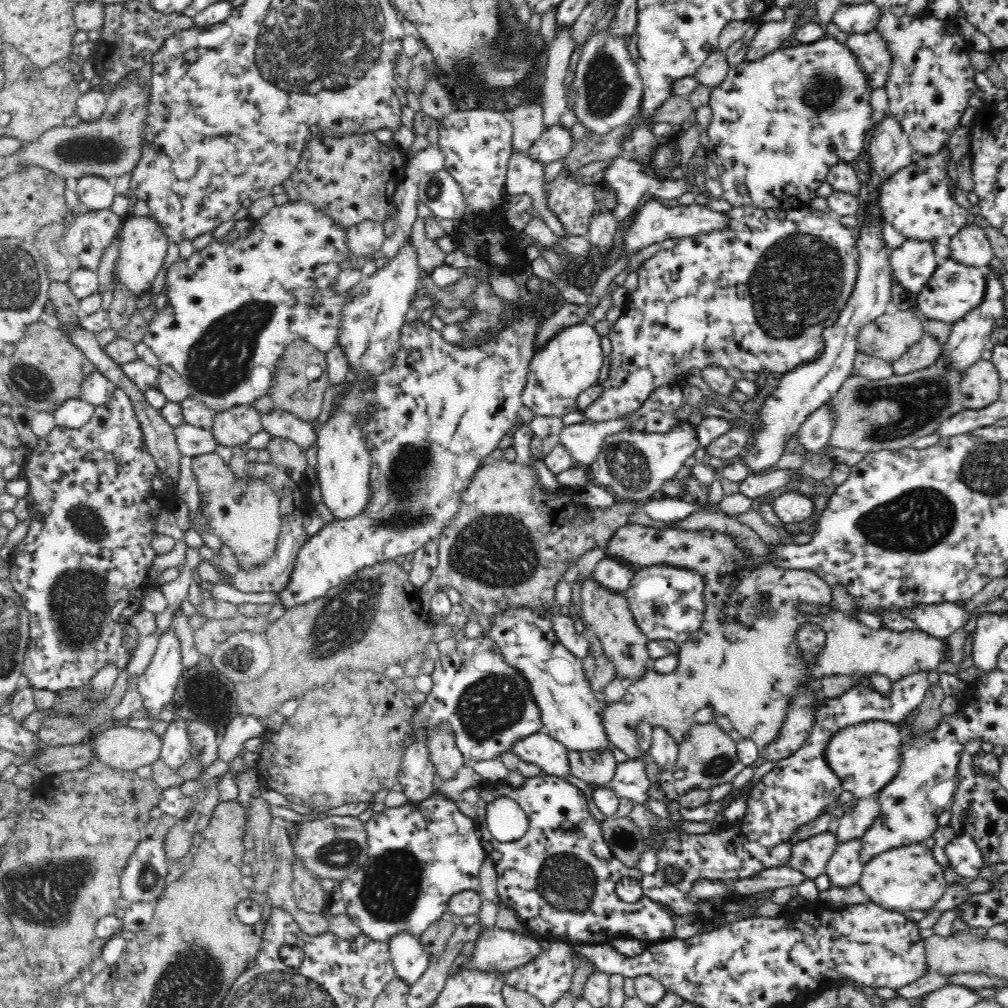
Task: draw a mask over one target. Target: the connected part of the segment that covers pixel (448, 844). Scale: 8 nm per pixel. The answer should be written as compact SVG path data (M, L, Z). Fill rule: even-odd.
M432 791L427 800L422 802L408 801L400 807L386 807L382 812L374 813L370 820L365 823L365 828L367 831L367 842L369 843L369 852L365 864L362 864L362 867L358 868L353 874L350 874L348 878L340 881L337 889L342 892L343 902L346 907L345 915L351 918L351 921L361 930L361 934L365 934L368 939L376 942L389 943L393 936L402 934L402 932L407 932L412 936L416 936L416 938L420 938L423 932L434 922L448 915L448 902L452 895L464 890L480 890L479 873L483 864L482 862L487 858L487 854L482 849L482 841L480 841L481 833L478 831L475 820L465 816L459 810L455 800L444 797L440 791Z

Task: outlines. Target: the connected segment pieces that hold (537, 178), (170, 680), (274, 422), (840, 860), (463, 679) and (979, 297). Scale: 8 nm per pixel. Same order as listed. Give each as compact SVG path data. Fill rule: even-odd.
M527 153L511 154L505 186L510 195L529 194L532 197L534 208L540 213L544 223L560 236L570 235L562 230L558 219L546 208L545 194L542 185L543 168L546 164L534 162L527 158Z
M170 628L159 638L150 662L136 678L148 720L158 719L166 704L171 702L183 670L179 640Z
M278 410L271 411L261 416L262 428L271 436L290 439L304 452L312 448L318 440L318 432L322 428L322 422L307 421L298 418L291 412Z
M854 840L838 845L834 849L823 873L830 879L831 887L845 888L859 882L864 866L859 859L861 848L861 840Z
M488 637L463 638L457 642L451 652L446 655L440 654L438 659L433 660L427 671L433 682L432 688L424 694L424 700L412 715L409 735L403 742L404 749L412 746L416 740L420 740L424 734L427 742L428 736L432 736L432 732L441 726L441 728L449 728L456 748L461 752L466 763L471 765L480 760L500 759L502 754L513 752L519 741L544 730L538 707L531 699L524 677L502 660L495 650L494 643Z
M947 258L945 262L936 268L924 290L918 294L917 313L923 319L934 319L937 321L956 323L972 310L976 310L984 302L986 296L987 269L977 266L962 266Z

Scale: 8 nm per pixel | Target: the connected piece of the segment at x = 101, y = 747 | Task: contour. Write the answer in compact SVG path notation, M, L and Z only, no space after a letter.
M111 727L102 732L92 745L102 764L135 771L160 758L162 737L151 728Z

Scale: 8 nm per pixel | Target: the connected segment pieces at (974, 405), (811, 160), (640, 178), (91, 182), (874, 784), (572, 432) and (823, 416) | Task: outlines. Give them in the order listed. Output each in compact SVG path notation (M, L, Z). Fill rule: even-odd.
M988 360L970 366L960 381L960 393L965 409L980 411L1000 396L999 374Z
M832 36L733 64L726 78L713 88L708 102L712 117L706 128L706 156L713 158L718 166L721 199L732 208L748 204L777 211L801 209L812 204L818 188L826 181L830 166L839 160L854 163L862 152L866 134L874 125L870 117L871 92L850 49ZM745 186L746 192L741 192Z
M616 156L604 167L602 179L612 191L615 207L613 213L616 219L620 222L623 218L628 218L630 214L634 214L636 208L642 204L646 198L652 198L657 195L658 198L667 199L670 202L675 202L684 192L686 188L684 180L675 181L672 178L665 181L658 181L648 177L644 171L644 167L632 160L626 160L622 156Z
M92 175L78 179L76 192L79 202L90 211L110 209L117 195L105 178Z
M882 720L864 721L841 728L824 747L824 758L832 772L840 779L841 787L862 800L876 796L898 772L900 754L900 728L904 725Z
M620 418L564 425L559 436L559 444L572 456L572 461L589 465L600 452L604 438L624 430L627 430L627 422Z
M820 407L805 419L798 429L796 444L800 450L812 452L826 444L829 439L833 425L833 416L827 407Z

